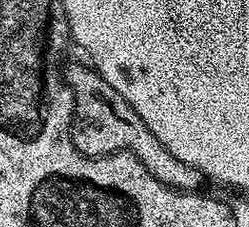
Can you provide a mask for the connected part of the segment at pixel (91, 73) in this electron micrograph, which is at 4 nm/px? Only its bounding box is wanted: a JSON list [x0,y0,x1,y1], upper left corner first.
[65,62,205,191]

